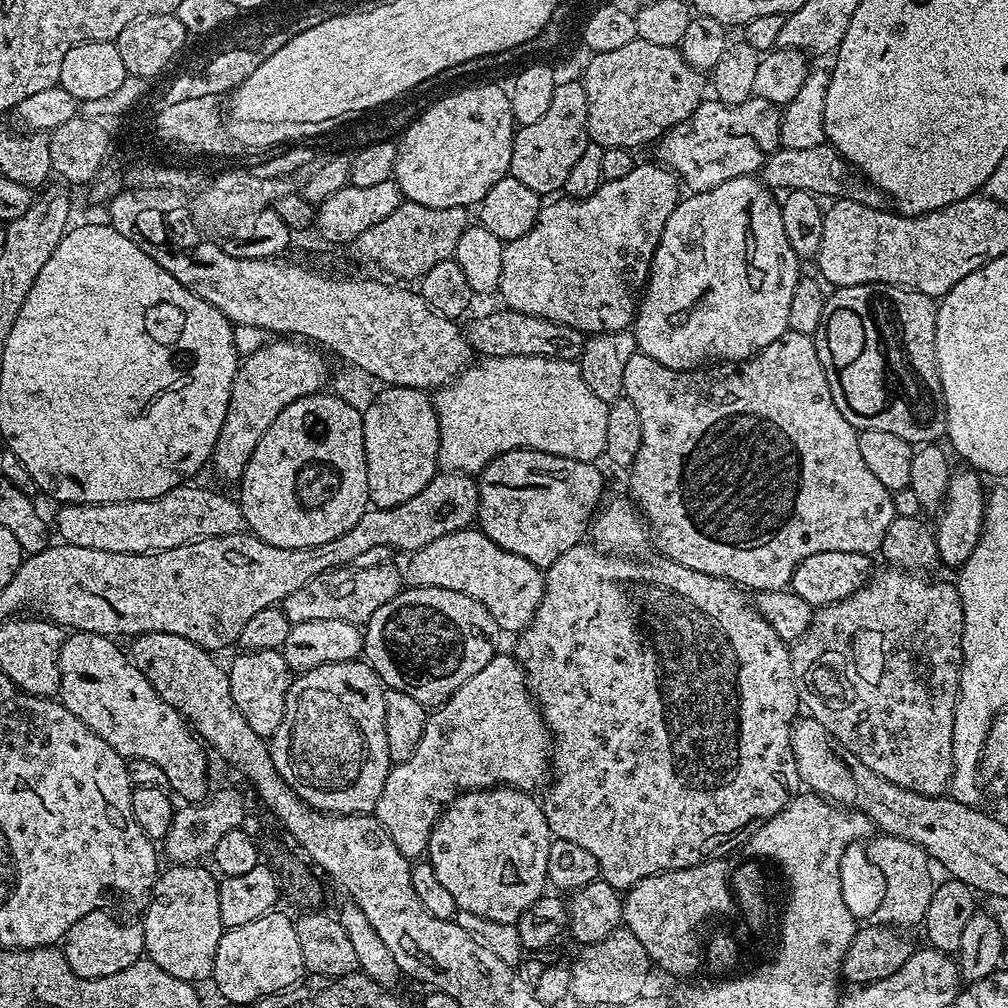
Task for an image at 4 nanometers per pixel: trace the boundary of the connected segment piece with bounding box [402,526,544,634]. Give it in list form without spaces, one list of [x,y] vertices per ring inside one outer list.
[[[469,526],[450,534],[442,534],[442,538],[434,538],[434,542],[426,542],[426,546],[411,553],[405,560],[408,561],[402,564],[402,580],[407,587],[441,588],[442,590],[465,592],[470,598],[482,602],[482,606],[486,606],[486,610],[490,610],[497,629],[501,633],[519,634],[523,632],[525,626],[534,618],[544,597],[544,572],[542,569],[518,554],[510,554],[510,550],[502,550],[502,546],[490,542],[490,538],[486,538],[486,534],[476,526]]]

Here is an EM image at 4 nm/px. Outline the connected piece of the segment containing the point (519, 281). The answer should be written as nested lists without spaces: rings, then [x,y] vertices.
[[[659,162],[651,163],[652,164],[637,163],[630,170],[630,174],[626,174],[623,178],[605,180],[598,190],[594,190],[594,194],[590,194],[590,198],[582,198],[581,200],[556,198],[560,200],[554,201],[553,204],[545,203],[543,207],[541,207],[538,218],[534,222],[531,230],[526,234],[522,234],[522,238],[514,238],[505,243],[504,253],[502,254],[502,278],[500,279],[498,289],[498,296],[504,299],[503,303],[516,312],[534,314],[538,318],[546,318],[559,324],[574,326],[579,332],[585,334],[625,331],[636,319],[638,301],[641,299],[642,293],[647,285],[648,274],[652,270],[654,250],[662,238],[662,230],[666,226],[666,218],[670,218],[670,214],[674,214],[677,204],[679,204],[682,199],[682,185],[671,170],[665,168],[664,165]]]

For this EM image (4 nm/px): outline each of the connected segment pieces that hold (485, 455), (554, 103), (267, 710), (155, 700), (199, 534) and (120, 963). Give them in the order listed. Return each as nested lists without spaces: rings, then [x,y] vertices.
[[[486,356],[469,363],[460,375],[453,376],[443,388],[435,393],[434,403],[436,417],[438,418],[438,430],[440,431],[440,441],[438,442],[439,467],[445,472],[478,474],[494,458],[519,448],[529,448],[530,450],[538,450],[562,458],[574,458],[575,460],[587,460],[589,462],[599,461],[599,456],[601,459],[605,455],[606,414],[608,413],[609,401],[598,398],[598,394],[594,394],[594,390],[590,390],[590,386],[586,386],[586,378],[582,378],[580,365],[575,360],[538,358],[537,356]]]
[[[561,79],[554,90],[554,98],[550,98],[550,106],[546,114],[538,118],[538,122],[519,125],[512,143],[509,173],[522,186],[530,186],[530,190],[541,194],[559,193],[564,187],[570,170],[582,158],[582,150],[590,143],[588,138],[588,103],[586,90],[579,79]]]
[[[241,651],[239,655],[240,657],[232,665],[227,665],[226,668],[228,681],[230,682],[230,694],[234,694],[234,703],[238,705],[238,710],[242,710],[242,718],[246,718],[247,724],[250,725],[250,730],[254,730],[254,734],[270,738],[278,730],[278,726],[282,726],[282,714],[286,714],[286,694],[292,685],[293,673],[288,667],[283,651]]]
[[[72,632],[65,639],[60,651],[60,703],[66,706],[66,710],[70,710],[70,714],[74,714],[74,718],[86,722],[86,726],[90,726],[90,730],[94,730],[94,734],[98,734],[102,742],[111,746],[119,756],[162,766],[168,779],[168,788],[177,797],[180,795],[182,799],[193,802],[205,799],[209,791],[208,780],[204,777],[208,772],[208,760],[204,757],[205,749],[200,737],[180,712],[167,704],[158,690],[154,690],[146,674],[142,674],[142,670],[132,664],[129,653],[125,649],[123,652],[116,644],[119,643],[113,637],[93,632]]]
[[[195,483],[179,484],[174,490],[149,500],[127,500],[113,504],[60,504],[54,520],[54,532],[65,544],[86,546],[86,550],[110,550],[118,554],[142,554],[174,550],[174,546],[189,544],[195,540],[218,538],[219,536],[239,536],[248,527],[239,503],[220,492],[208,488],[195,488]]]
[[[97,910],[86,914],[86,918],[78,918],[78,922],[70,926],[62,941],[62,951],[70,970],[87,980],[106,978],[106,974],[118,974],[118,970],[126,970],[126,966],[145,955],[143,927],[139,923],[123,924],[104,911]]]

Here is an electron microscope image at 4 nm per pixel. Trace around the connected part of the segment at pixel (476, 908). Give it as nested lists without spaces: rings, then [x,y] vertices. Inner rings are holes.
[[[497,786],[495,788],[475,788],[473,792],[462,792],[457,795],[453,804],[449,804],[444,812],[436,820],[436,825],[432,827],[432,833],[428,839],[428,850],[426,862],[438,874],[438,882],[446,886],[446,891],[454,894],[454,902],[457,909],[469,911],[472,914],[481,915],[482,918],[493,919],[494,922],[515,924],[518,917],[530,907],[540,896],[545,895],[548,884],[548,871],[546,870],[546,854],[550,854],[550,846],[553,842],[552,831],[546,822],[541,801],[535,800],[531,791],[523,788],[509,788],[507,786]]]

